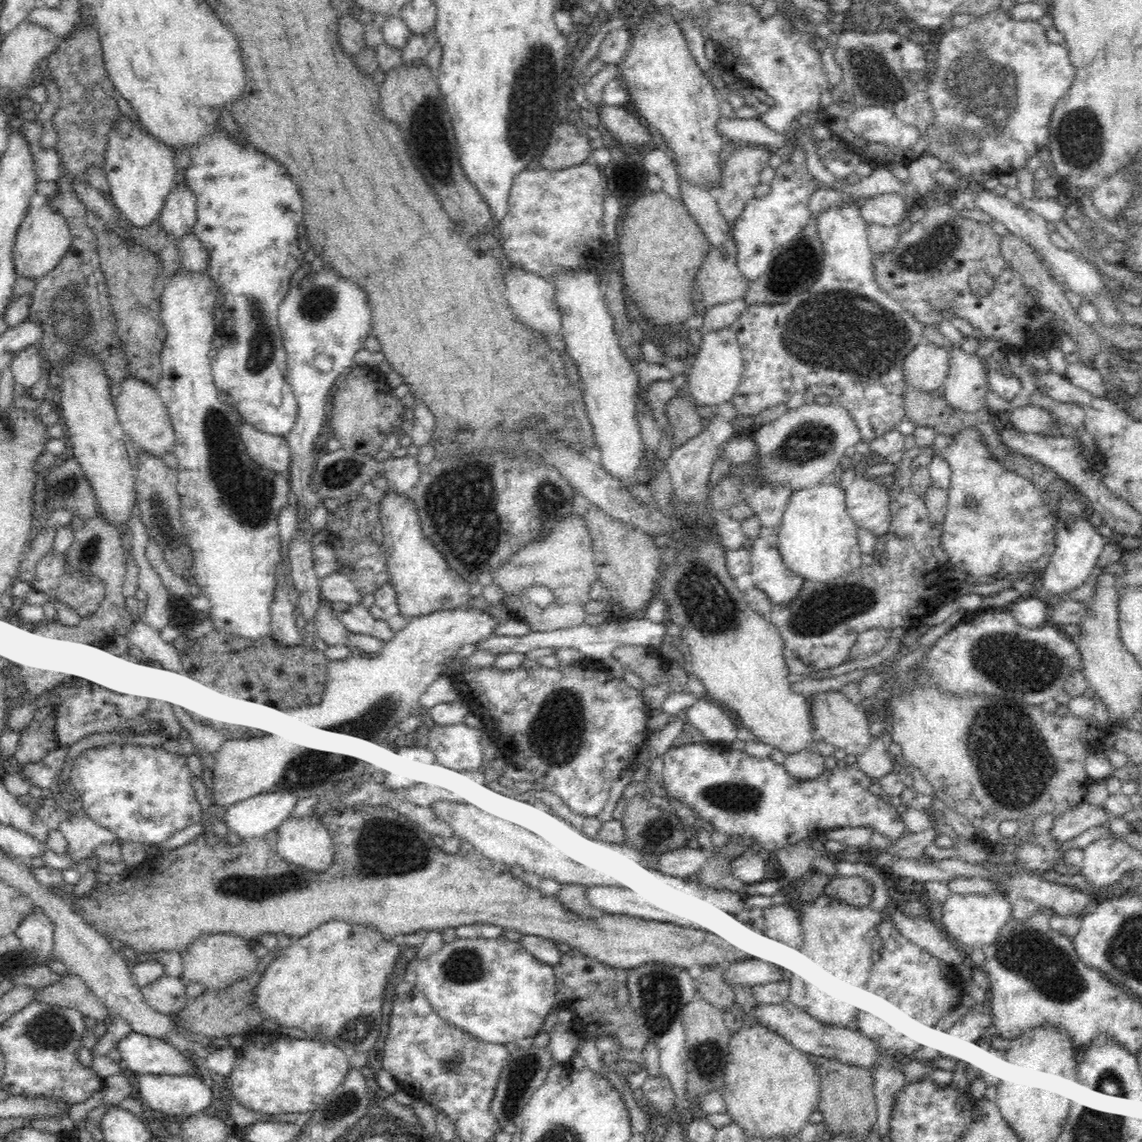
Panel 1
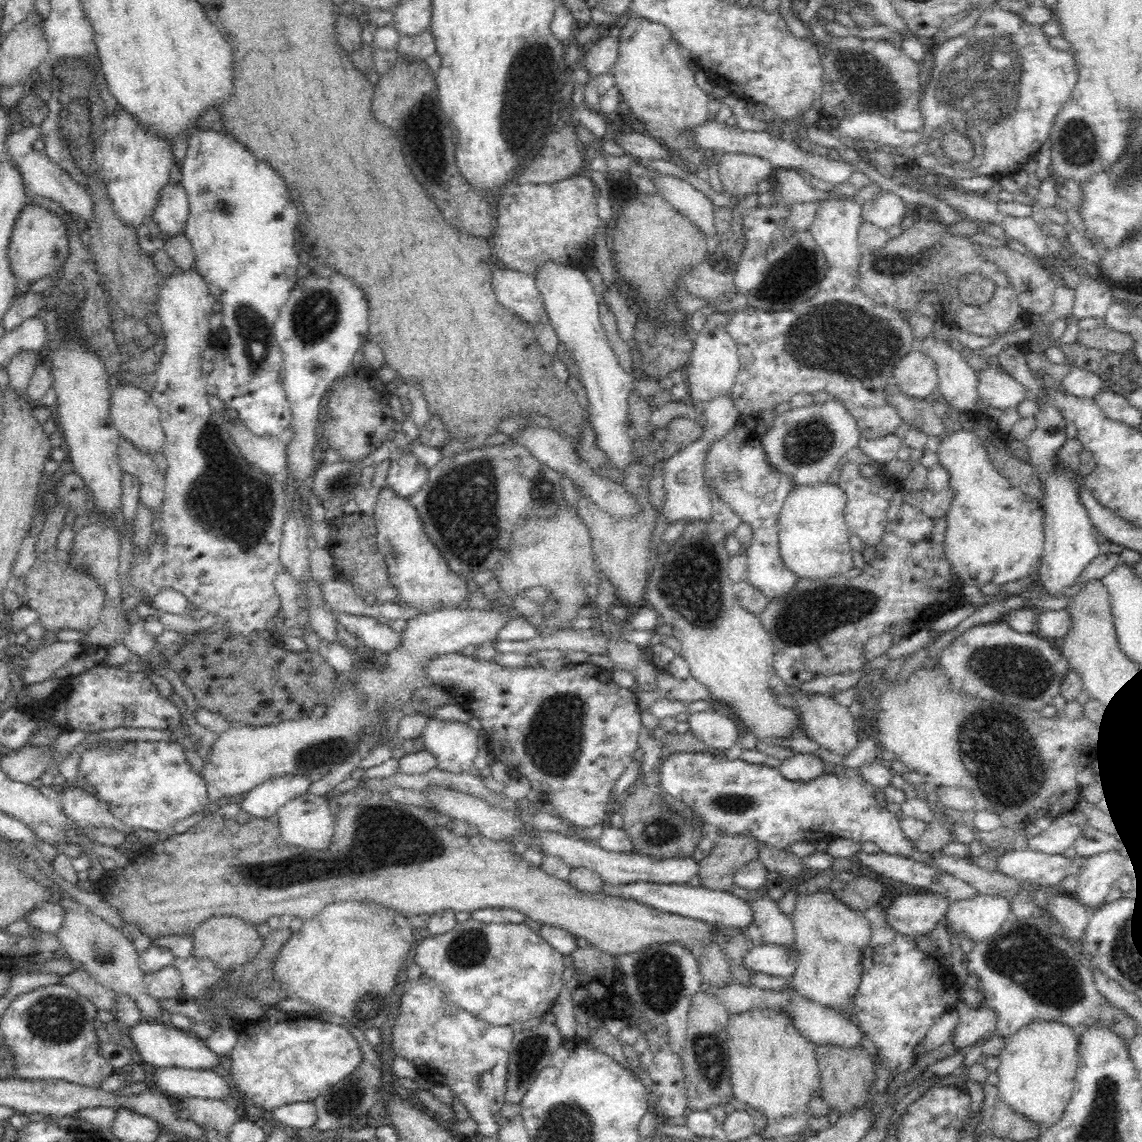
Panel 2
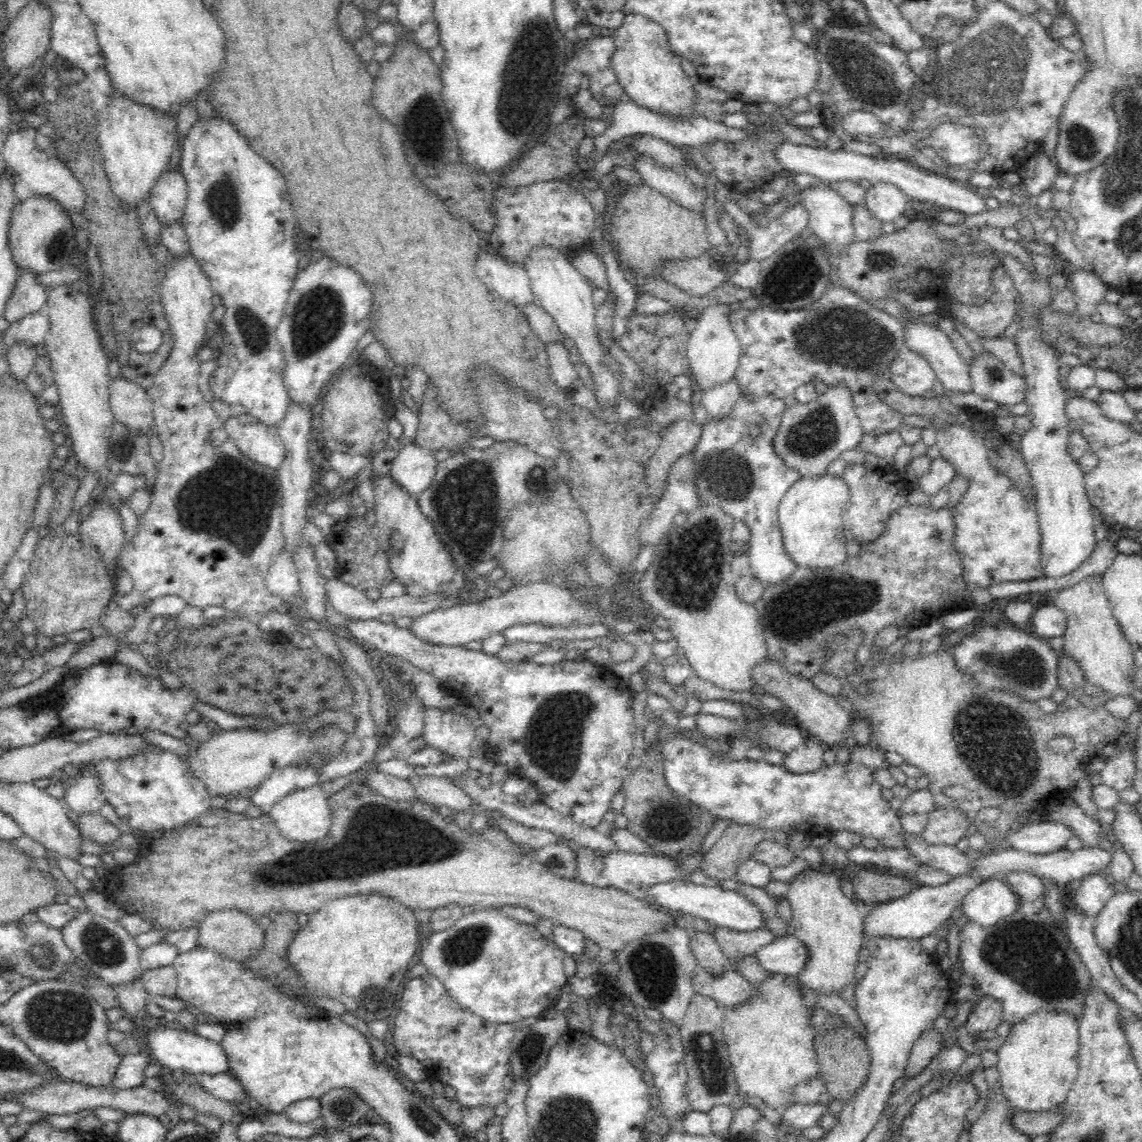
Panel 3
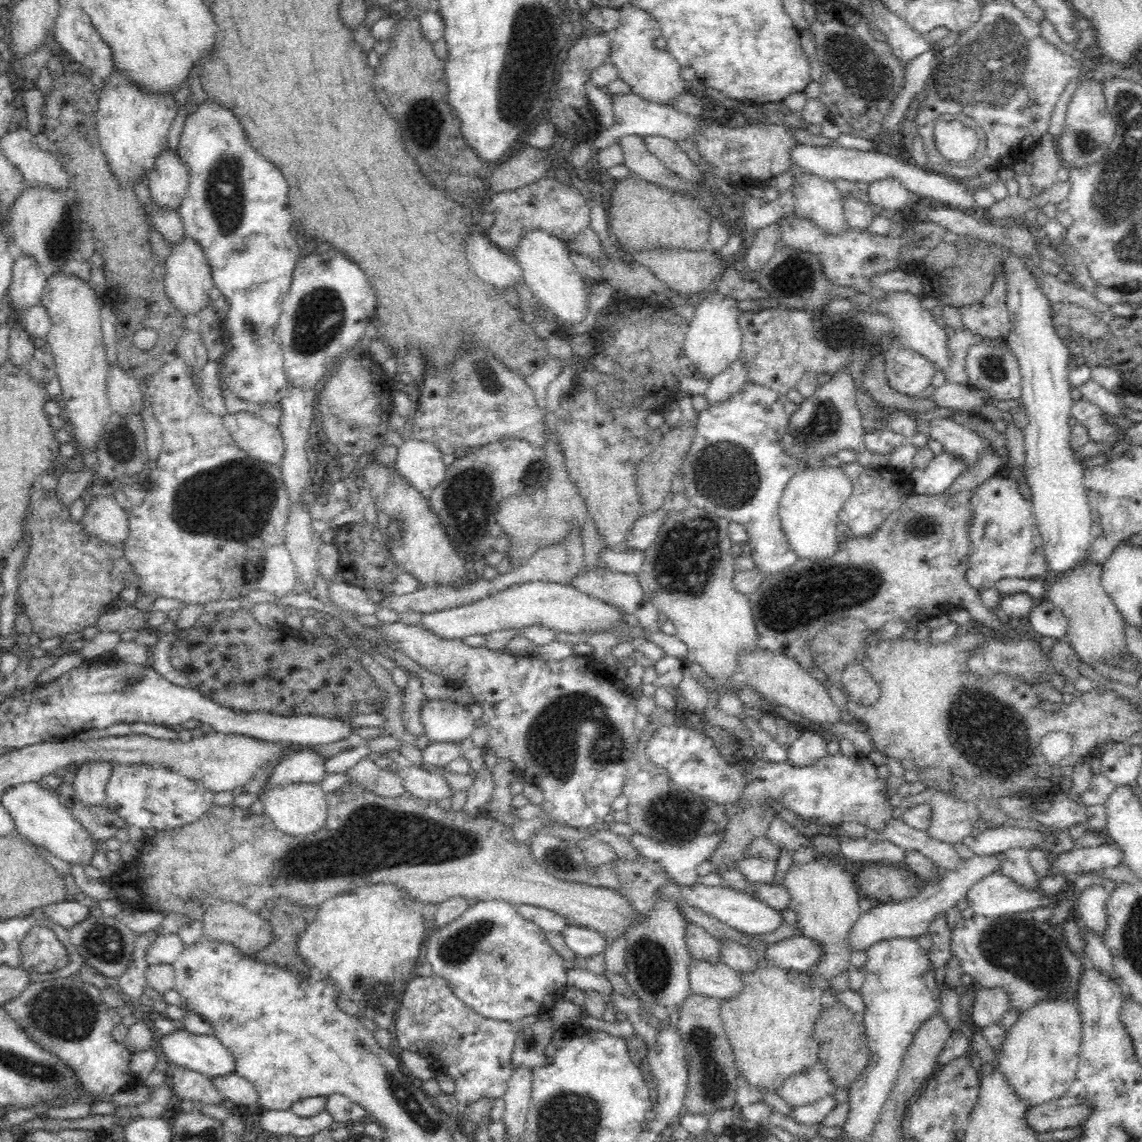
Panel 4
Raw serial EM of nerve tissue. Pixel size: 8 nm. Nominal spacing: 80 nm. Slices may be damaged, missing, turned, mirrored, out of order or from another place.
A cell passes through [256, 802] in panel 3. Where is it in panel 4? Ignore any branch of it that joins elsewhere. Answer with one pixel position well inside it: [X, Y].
[306, 767]

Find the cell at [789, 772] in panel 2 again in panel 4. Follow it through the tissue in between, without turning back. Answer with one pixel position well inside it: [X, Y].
[812, 747]

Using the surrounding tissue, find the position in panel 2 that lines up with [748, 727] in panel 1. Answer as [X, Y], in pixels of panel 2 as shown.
[744, 737]

